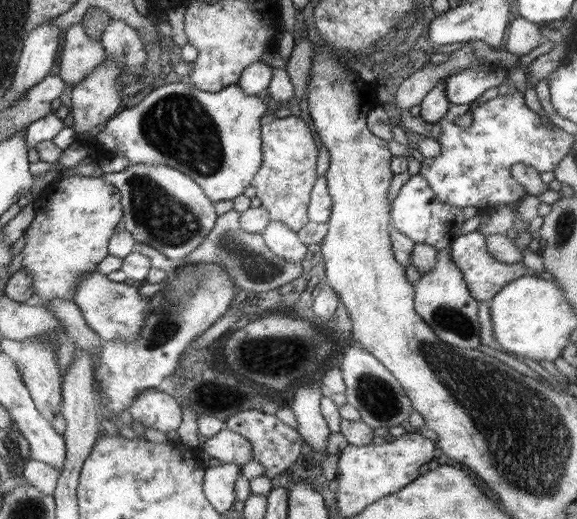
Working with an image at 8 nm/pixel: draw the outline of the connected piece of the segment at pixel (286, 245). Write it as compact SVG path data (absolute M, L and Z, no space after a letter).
M270 220L261 236L266 248L283 260L300 263L306 256L306 245L298 240L297 232L280 221Z

